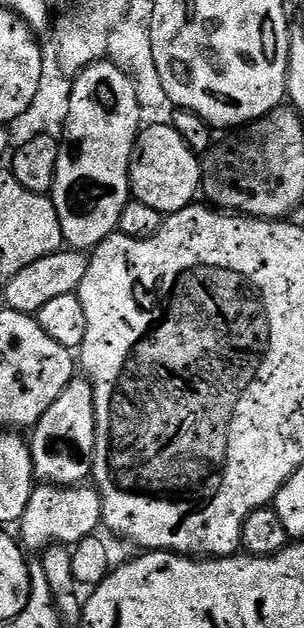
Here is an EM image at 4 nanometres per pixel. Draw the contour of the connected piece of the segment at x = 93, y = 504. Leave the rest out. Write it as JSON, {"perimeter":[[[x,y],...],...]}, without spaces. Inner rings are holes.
{"perimeter":[[[41,483],[36,486],[27,499],[27,511],[23,511],[19,522],[19,541],[26,550],[44,551],[50,545],[72,547],[83,539],[94,536],[103,525],[101,515],[101,496],[96,488],[62,487]]]}

